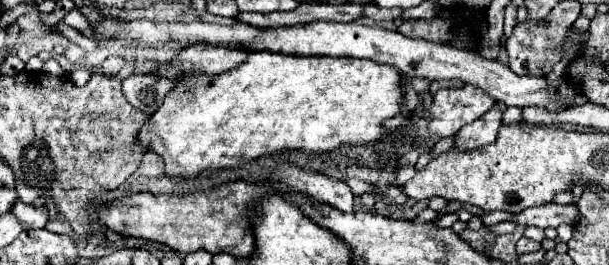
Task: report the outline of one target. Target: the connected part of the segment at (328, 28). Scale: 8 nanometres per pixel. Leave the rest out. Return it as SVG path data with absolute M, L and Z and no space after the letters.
M106 18L100 26L92 26L96 36L106 38L132 38L132 40L144 40L148 44L164 42L164 40L180 40L180 42L250 42L252 46L258 46L260 50L274 50L284 54L298 54L298 56L354 56L354 58L368 58L378 64L390 64L398 68L404 76L414 78L428 78L428 80L444 80L444 78L456 78L464 84L478 86L486 94L490 94L496 102L504 102L506 106L540 106L548 112L562 112L568 110L570 104L564 104L558 90L552 90L548 86L546 78L532 78L532 76L518 76L508 66L486 60L476 52L458 50L448 44L436 44L422 38L408 38L400 32L374 28L374 26L362 26L356 22L340 24L340 22L310 22L310 24L296 24L296 26L280 26L280 28L268 28L258 30L248 24L240 24L236 28L220 26L220 24L208 24L208 22L192 22L192 24L158 24L150 20L138 20L138 22L124 22Z

